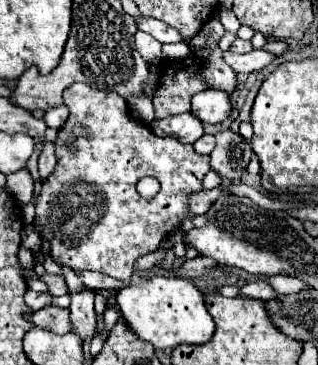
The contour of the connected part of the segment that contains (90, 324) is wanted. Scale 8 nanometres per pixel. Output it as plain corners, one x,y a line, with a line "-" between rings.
81,289
73,291
71,295
71,323
73,331
83,337
83,341
91,341
95,329
97,329
97,319
95,319
95,309
93,309
93,291
91,289

